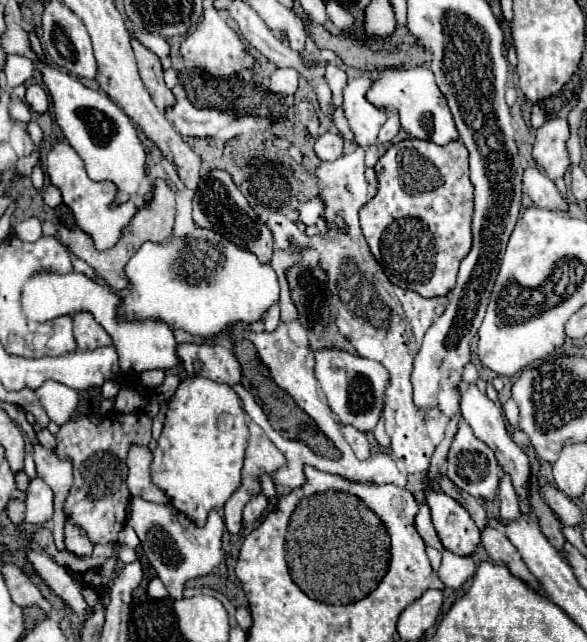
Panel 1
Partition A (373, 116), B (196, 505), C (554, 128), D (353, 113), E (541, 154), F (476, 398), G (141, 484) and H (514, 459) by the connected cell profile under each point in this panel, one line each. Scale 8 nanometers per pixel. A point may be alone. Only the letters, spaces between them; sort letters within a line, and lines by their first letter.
A D
B
C E
F H
G

